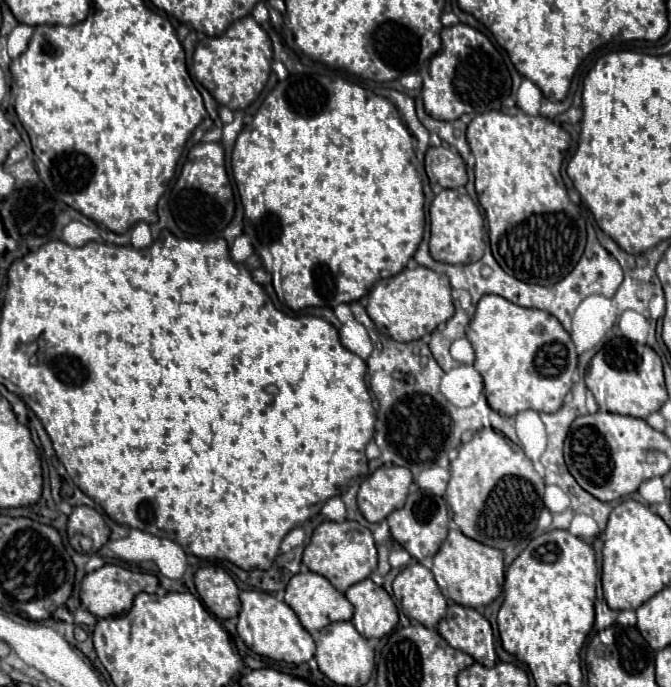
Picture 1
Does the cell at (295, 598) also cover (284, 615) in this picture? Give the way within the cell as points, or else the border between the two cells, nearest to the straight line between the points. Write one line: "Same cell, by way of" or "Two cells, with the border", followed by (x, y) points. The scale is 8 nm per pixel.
Two cells, with the border (282, 598), (295, 611), (299, 621), (301, 621), (301, 625), (313, 634)

